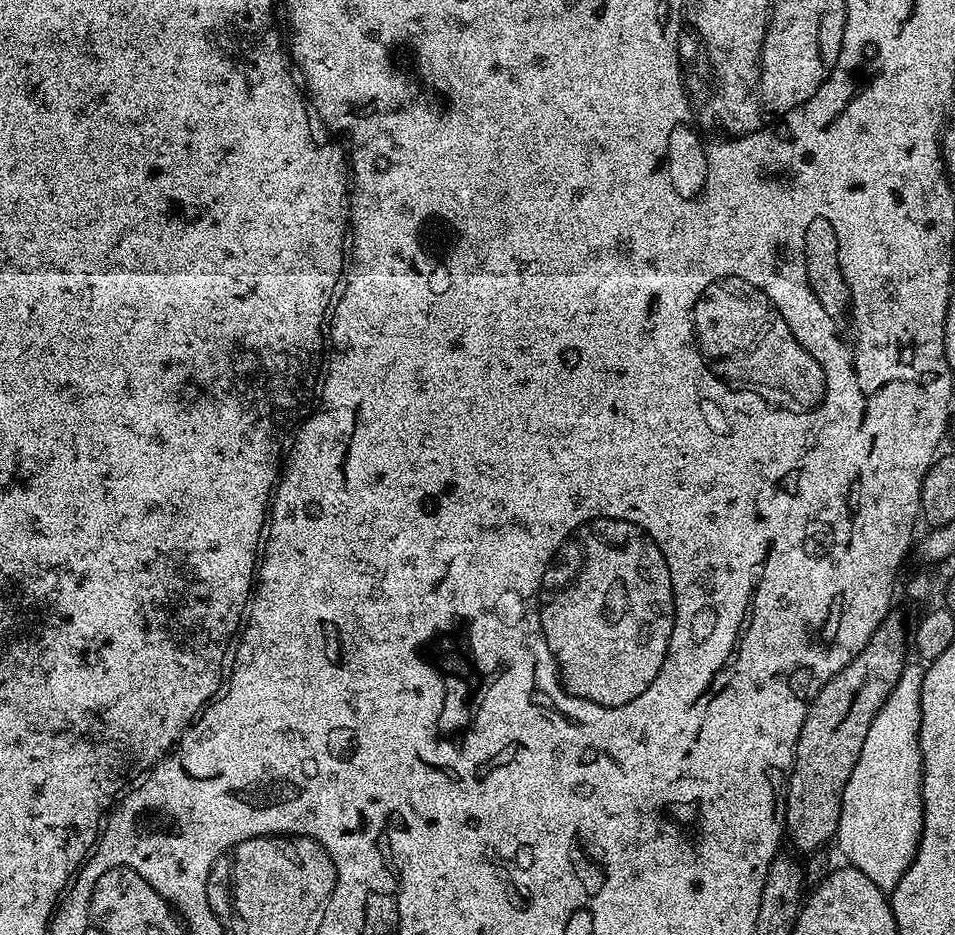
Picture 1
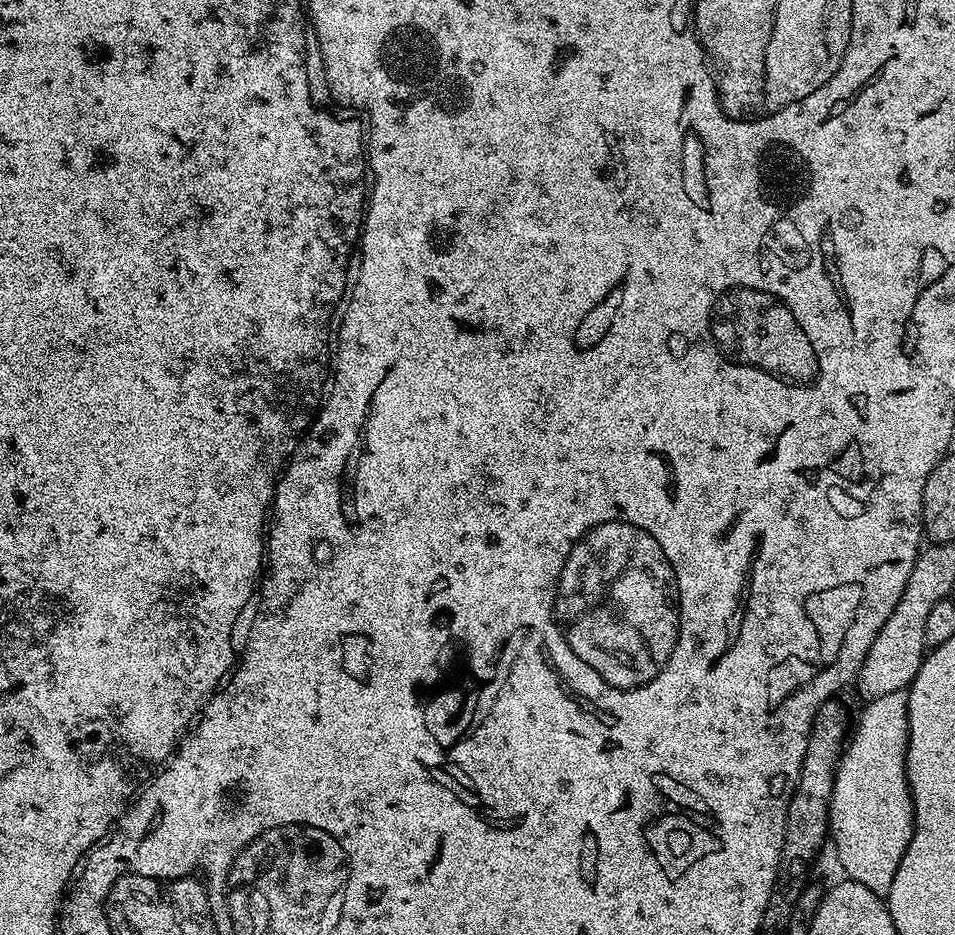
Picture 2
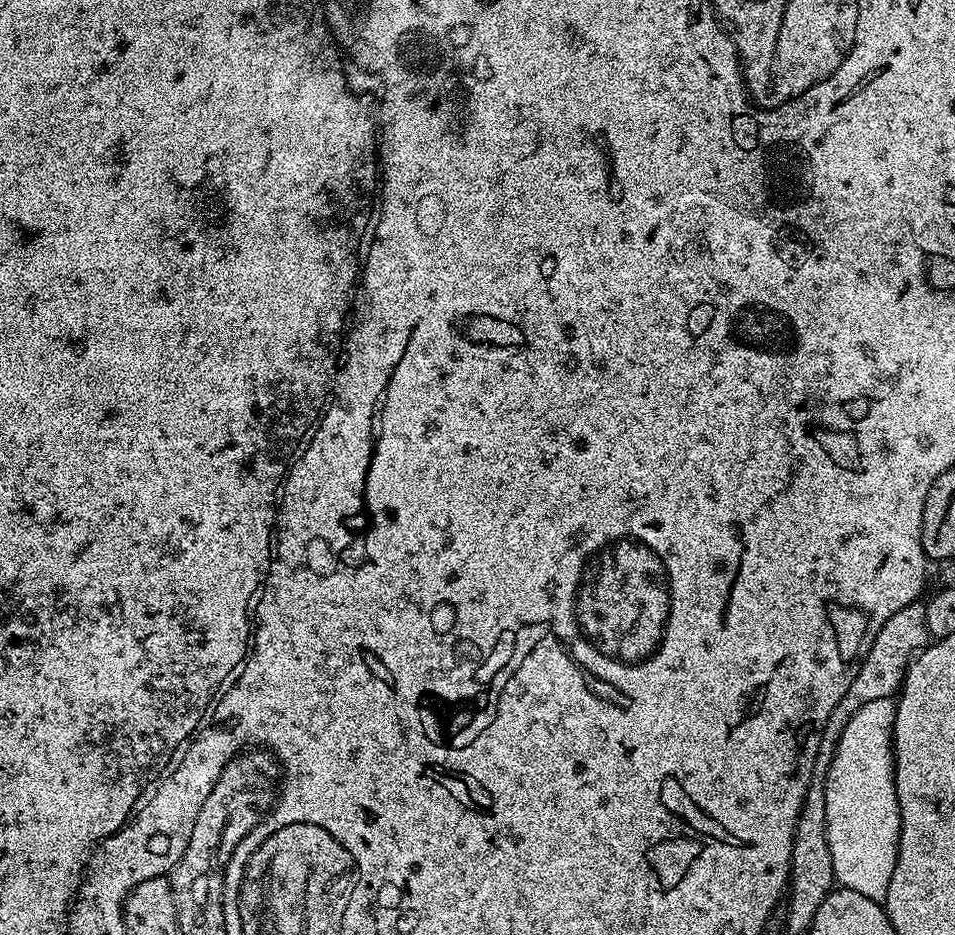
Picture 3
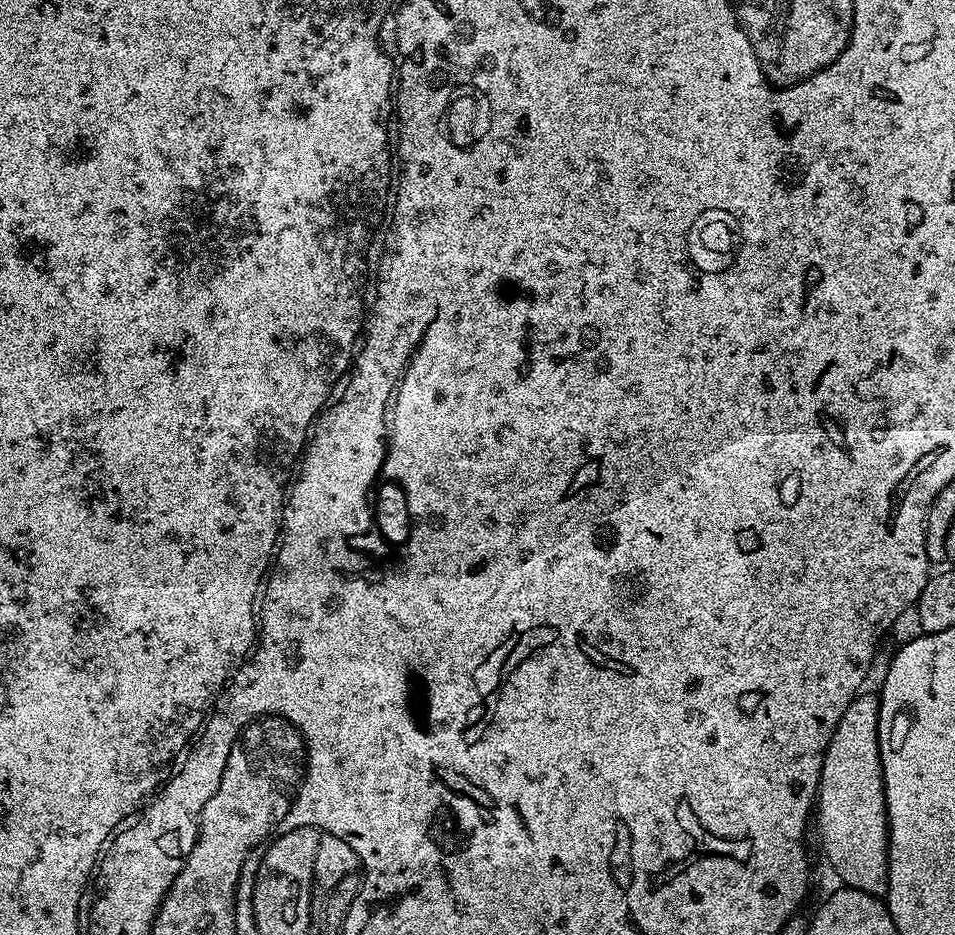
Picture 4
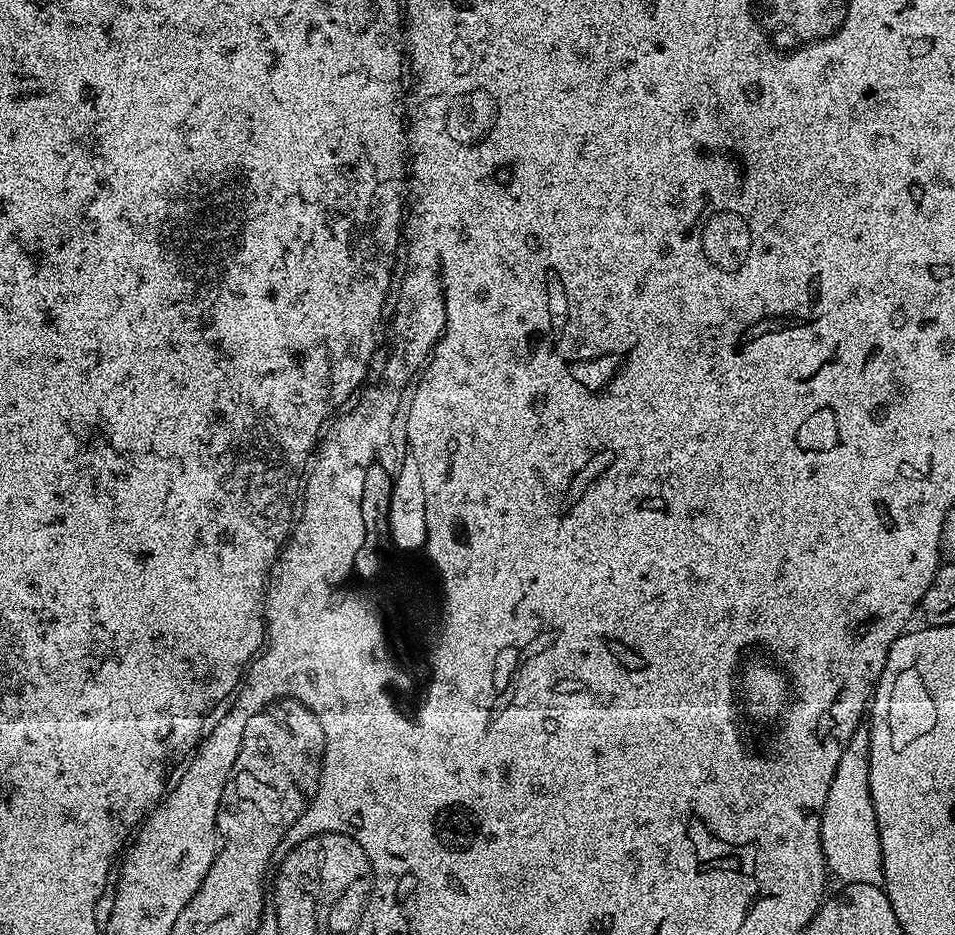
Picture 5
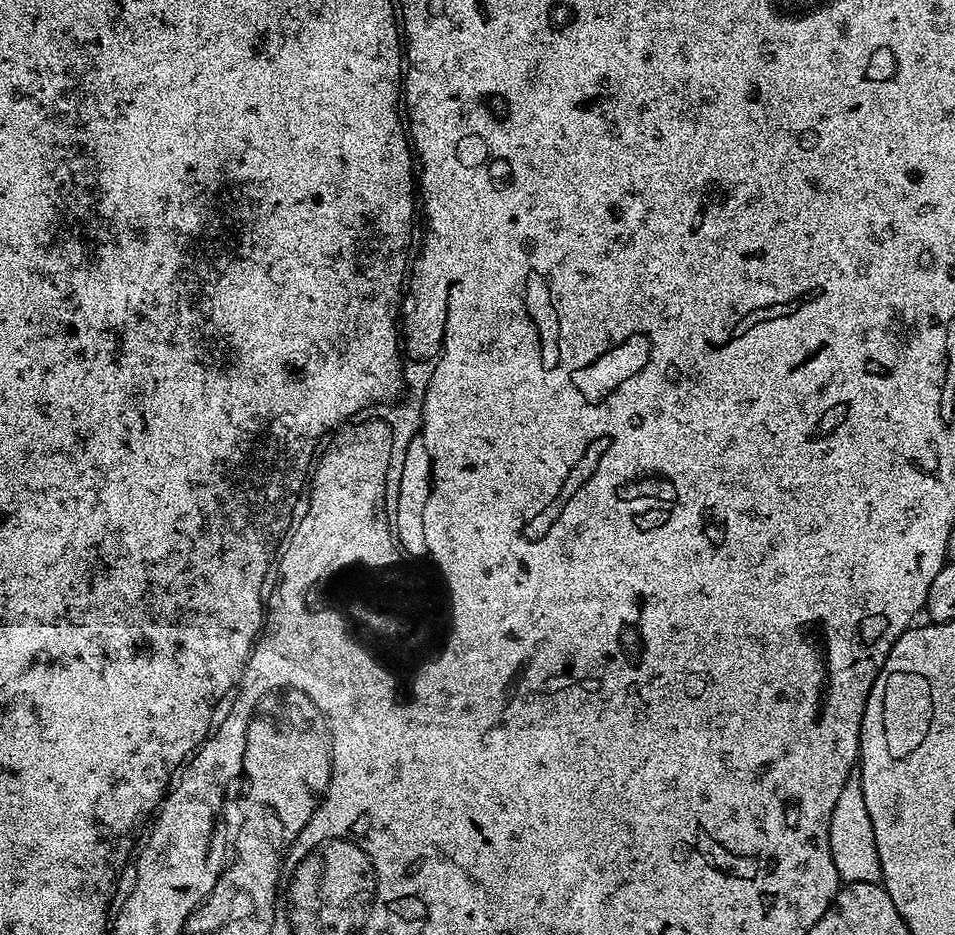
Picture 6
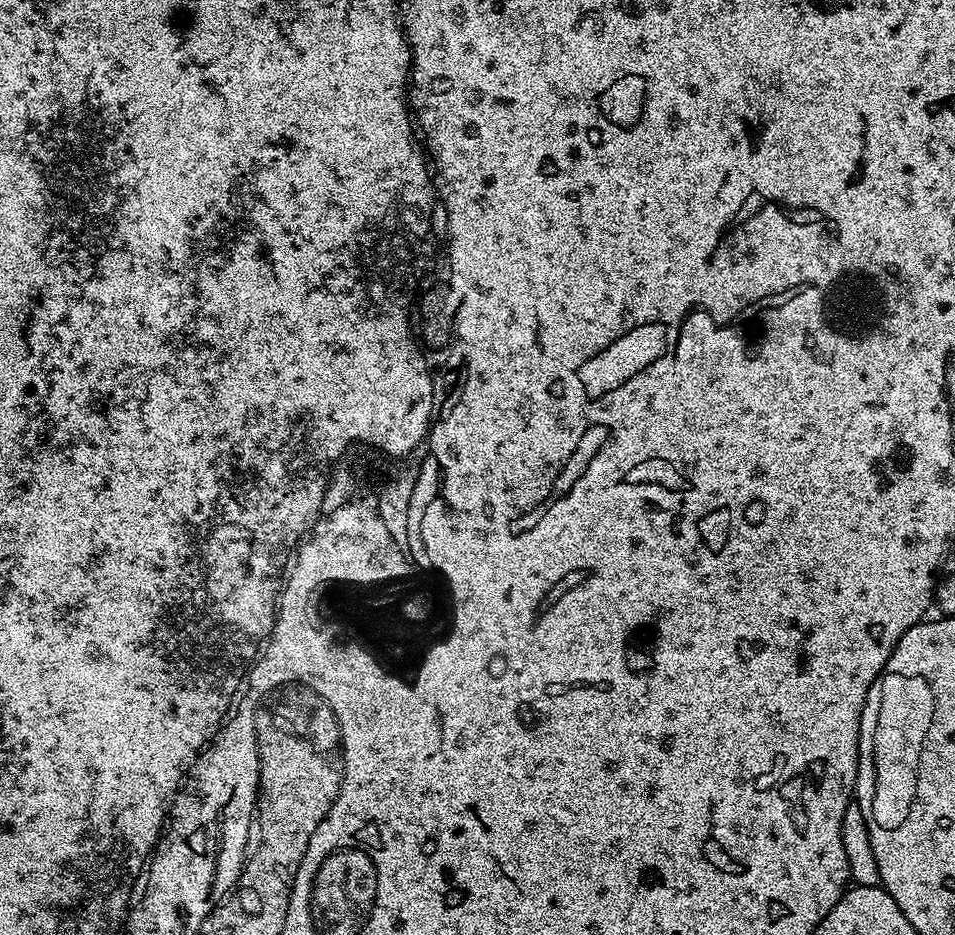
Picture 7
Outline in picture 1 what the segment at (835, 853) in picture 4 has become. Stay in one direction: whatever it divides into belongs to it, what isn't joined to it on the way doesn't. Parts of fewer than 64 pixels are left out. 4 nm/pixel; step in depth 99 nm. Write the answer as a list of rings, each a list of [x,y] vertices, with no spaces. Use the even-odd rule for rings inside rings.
[[[920,662],[912,663],[905,663],[902,674],[898,678],[898,686],[894,686],[894,690],[890,690],[886,702],[882,702],[882,710],[878,710],[874,722],[870,722],[870,730],[866,734],[866,742],[862,742],[862,754],[858,754],[858,762],[854,762],[854,770],[850,774],[850,782],[846,782],[846,790],[842,794],[842,810],[838,818],[838,830],[836,831],[836,839],[834,841],[835,847],[840,847],[841,854],[848,859],[845,861],[851,867],[862,870],[862,874],[866,874],[866,878],[870,878],[870,882],[874,882],[874,886],[878,886],[878,890],[882,890],[885,894],[890,894],[898,886],[898,882],[902,882],[902,874],[906,874],[910,862],[914,862],[916,851],[922,838],[922,830],[924,829],[924,803],[922,802],[924,767],[920,757],[920,723],[922,722],[922,682],[924,681],[925,665]]]

